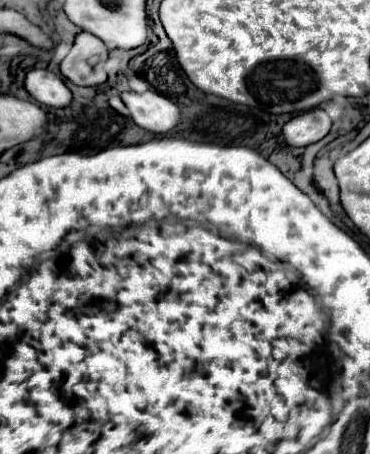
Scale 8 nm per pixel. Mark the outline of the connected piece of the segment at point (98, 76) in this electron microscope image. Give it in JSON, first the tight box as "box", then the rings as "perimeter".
{"box":[61,31,107,85],"perimeter":[[[81,31],[67,57],[61,61],[61,73],[75,85],[101,85],[107,81],[105,61],[105,43],[95,35]]]}

